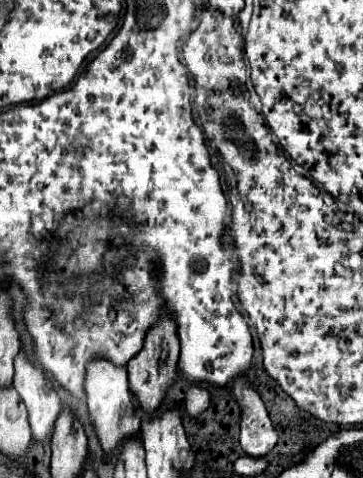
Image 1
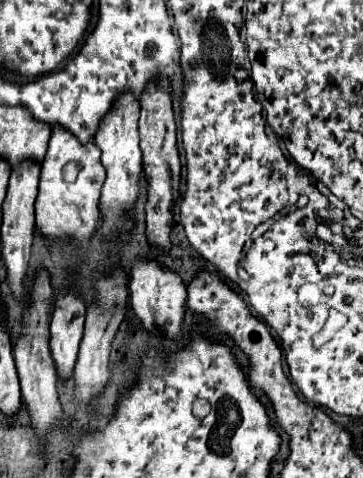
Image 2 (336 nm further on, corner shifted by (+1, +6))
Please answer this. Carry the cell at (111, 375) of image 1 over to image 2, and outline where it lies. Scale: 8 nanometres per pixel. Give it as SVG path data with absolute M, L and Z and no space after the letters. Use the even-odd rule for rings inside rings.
M66 128L52 130L46 160L42 162L40 192L36 198L36 228L42 234L50 238L62 238L62 234L70 236L76 240L80 250L86 250L88 238L98 226L98 200L100 200L100 188L106 178L106 170L102 168L100 154L102 152L98 152L94 140L90 140L90 144L78 144L78 138L70 136ZM70 160L80 160L84 166L76 182L72 184L64 182L62 178L62 170Z

